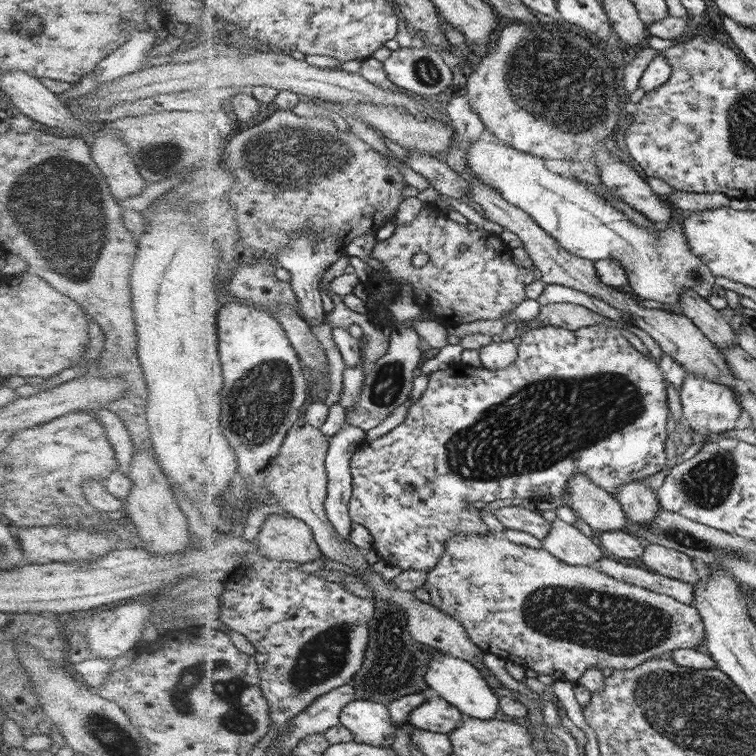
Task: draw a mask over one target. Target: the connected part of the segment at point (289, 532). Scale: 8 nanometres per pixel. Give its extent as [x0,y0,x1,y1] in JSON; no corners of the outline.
[255,514,326,563]

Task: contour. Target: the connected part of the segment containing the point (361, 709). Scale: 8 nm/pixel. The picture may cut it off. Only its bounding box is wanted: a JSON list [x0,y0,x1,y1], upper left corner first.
[341,700,396,747]

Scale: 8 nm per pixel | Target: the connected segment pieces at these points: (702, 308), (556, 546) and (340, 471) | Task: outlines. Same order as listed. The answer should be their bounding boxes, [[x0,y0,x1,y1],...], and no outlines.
[[679,289,738,350],[542,518,604,566],[326,423,367,545]]

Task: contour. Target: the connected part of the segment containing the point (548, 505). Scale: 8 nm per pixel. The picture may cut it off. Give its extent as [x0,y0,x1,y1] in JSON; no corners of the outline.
[536,474,627,531]

